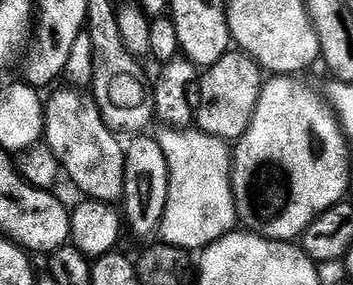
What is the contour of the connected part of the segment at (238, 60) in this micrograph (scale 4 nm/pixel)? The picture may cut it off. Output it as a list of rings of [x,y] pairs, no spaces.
[[[229,52],[202,74],[204,95],[200,98],[200,106],[195,107],[194,122],[203,134],[220,139],[225,144],[239,142],[241,136],[250,128],[250,120],[254,116],[254,108],[260,99],[260,90],[266,81],[260,65],[243,52]]]

